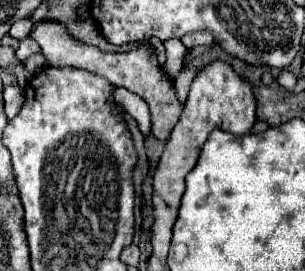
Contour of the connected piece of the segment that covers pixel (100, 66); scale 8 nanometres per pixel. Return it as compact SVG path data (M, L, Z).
M41 22L33 28L31 38L41 46L49 66L71 66L71 68L83 68L93 74L99 74L107 78L115 86L123 86L129 92L135 92L141 96L149 110L151 110L151 122L153 122L153 136L161 142L167 142L173 126L179 122L179 116L183 112L183 104L177 100L175 84L165 74L165 70L157 62L157 54L151 48L137 48L131 52L101 52L99 48L93 48L89 44L77 42L71 38L59 22Z

